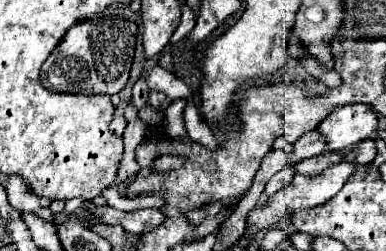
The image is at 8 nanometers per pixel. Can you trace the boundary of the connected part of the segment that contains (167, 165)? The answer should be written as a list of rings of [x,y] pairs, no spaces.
[[[160,155],[160,157],[156,157],[152,161],[150,169],[154,173],[168,173],[168,171],[180,169],[184,163],[186,163],[186,157],[180,157],[180,155]]]

